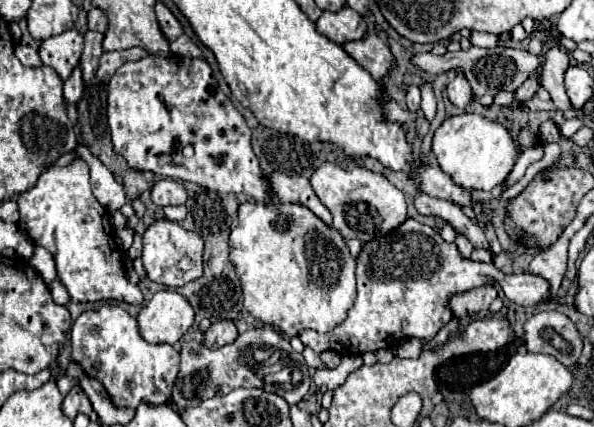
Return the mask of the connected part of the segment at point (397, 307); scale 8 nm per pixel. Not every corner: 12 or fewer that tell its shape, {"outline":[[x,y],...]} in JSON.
{"outline":[[407,218],[363,244],[355,304],[315,352],[431,340],[451,294],[499,282],[519,306],[557,302],[545,278],[463,258]]}

